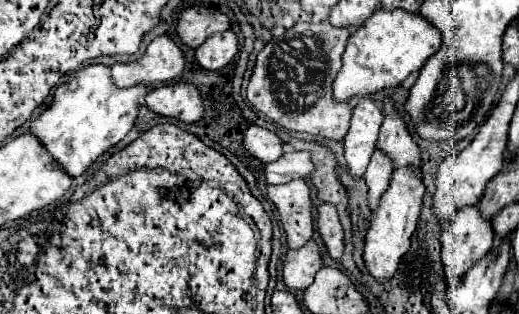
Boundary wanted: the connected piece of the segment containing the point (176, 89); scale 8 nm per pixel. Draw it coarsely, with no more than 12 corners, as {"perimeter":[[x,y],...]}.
{"perimeter":[[193,84],[153,88],[145,106],[193,124],[203,118]]}

